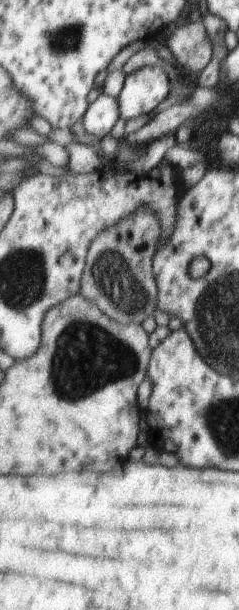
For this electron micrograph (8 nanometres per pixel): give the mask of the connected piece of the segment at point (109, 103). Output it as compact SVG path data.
M102 93L89 107L83 123L89 138L98 139L108 137L121 117L120 100Z

